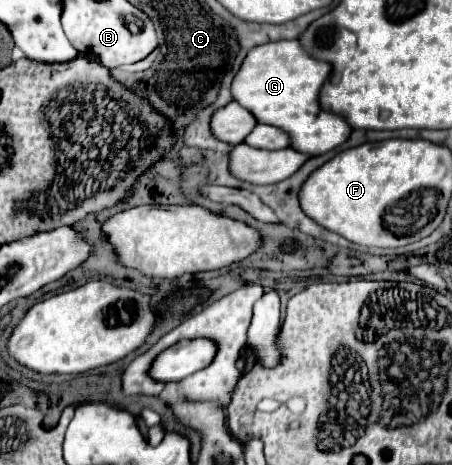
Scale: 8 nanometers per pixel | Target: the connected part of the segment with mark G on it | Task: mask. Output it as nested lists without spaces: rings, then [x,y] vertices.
[[[300,41],[264,43],[246,55],[238,75],[232,81],[232,95],[240,105],[254,111],[258,123],[286,129],[294,141],[294,149],[316,157],[340,147],[352,133],[352,127],[342,115],[324,111],[318,101],[320,89],[330,71],[332,65],[314,59],[308,51],[304,51]]]

